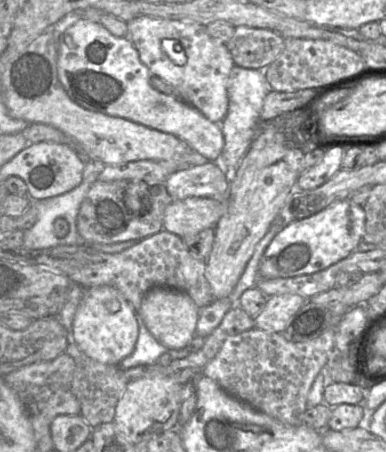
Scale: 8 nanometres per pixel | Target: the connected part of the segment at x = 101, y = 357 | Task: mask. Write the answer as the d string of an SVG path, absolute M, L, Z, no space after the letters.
M114 287L84 288L72 324L73 338L90 358L104 364L118 365L134 350L138 337L137 319L136 310Z

